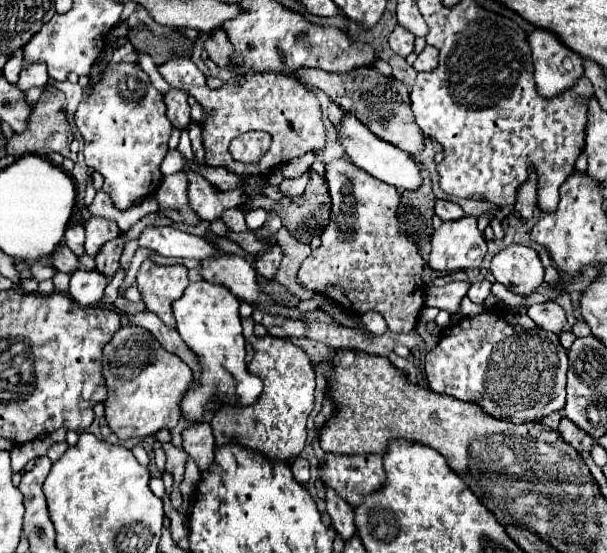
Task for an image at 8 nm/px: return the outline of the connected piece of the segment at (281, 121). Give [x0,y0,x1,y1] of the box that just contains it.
[158,57,326,177]

